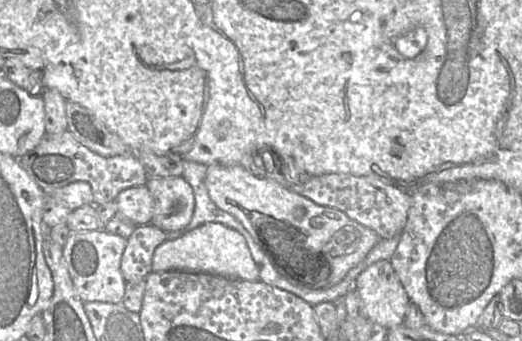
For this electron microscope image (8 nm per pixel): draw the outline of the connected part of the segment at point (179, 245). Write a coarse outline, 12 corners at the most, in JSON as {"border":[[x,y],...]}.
{"border":[[205,223],[159,245],[152,271],[259,281],[244,237]]}

